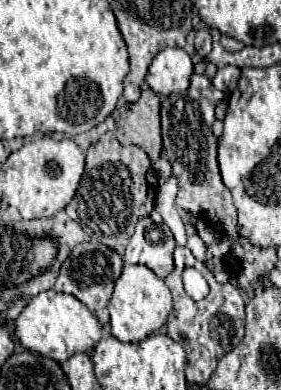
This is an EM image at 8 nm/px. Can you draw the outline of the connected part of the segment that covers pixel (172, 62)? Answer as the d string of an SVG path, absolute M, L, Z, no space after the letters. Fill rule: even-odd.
M163 48L153 58L145 80L153 92L169 96L173 92L189 90L191 74L193 62L183 48Z

